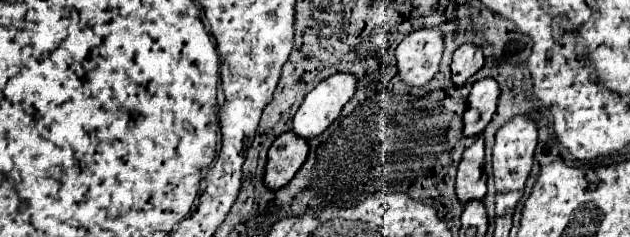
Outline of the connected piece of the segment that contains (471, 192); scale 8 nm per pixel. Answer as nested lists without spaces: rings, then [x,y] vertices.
[[[483,134],[465,150],[457,170],[457,198],[465,204],[469,200],[483,200],[487,192],[487,174],[483,172],[485,162]]]

